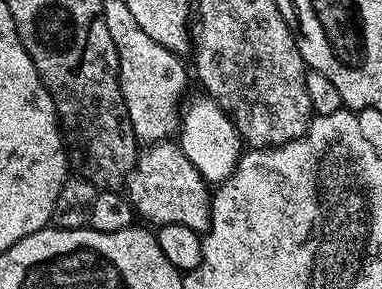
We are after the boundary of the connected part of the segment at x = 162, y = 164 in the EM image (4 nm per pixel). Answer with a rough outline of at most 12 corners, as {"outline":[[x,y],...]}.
{"outline":[[180,146],[138,154],[125,193],[159,227],[200,233],[211,195]]}

